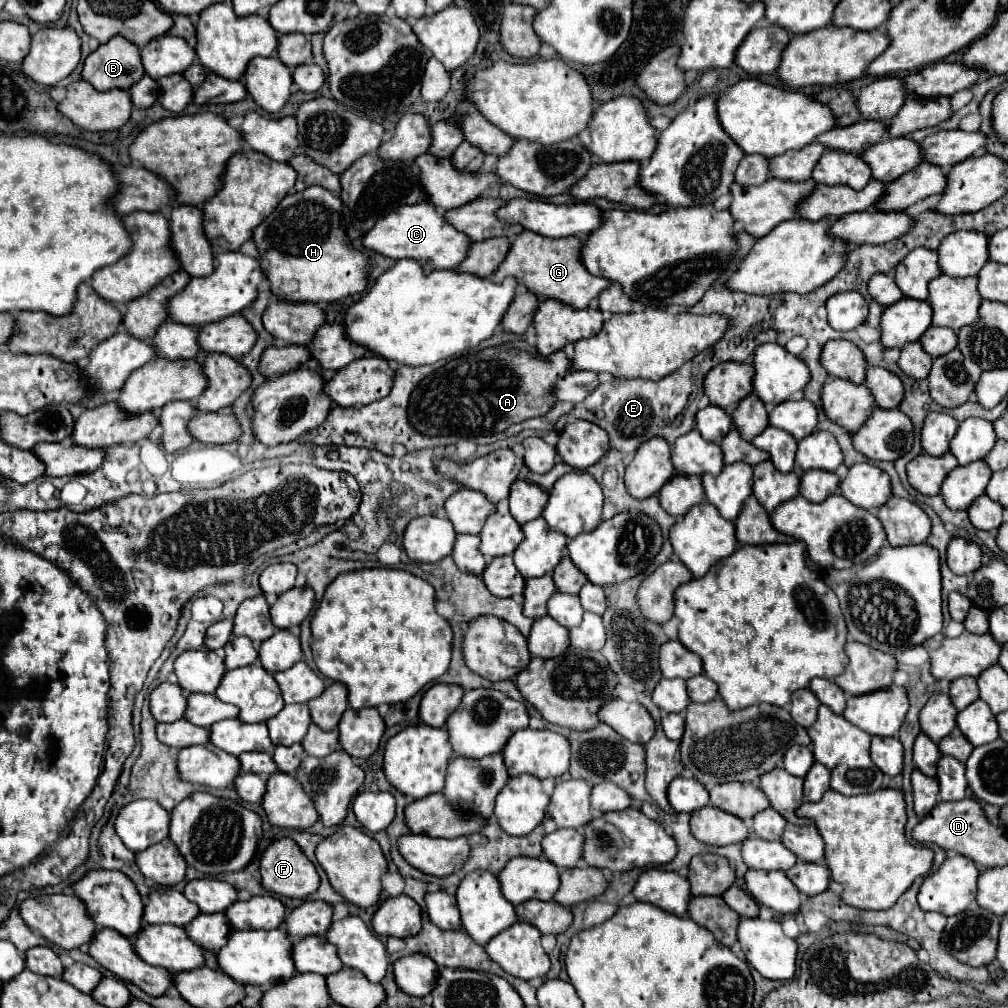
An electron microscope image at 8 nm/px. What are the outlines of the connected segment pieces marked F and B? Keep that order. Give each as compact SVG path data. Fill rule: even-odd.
M290 837L276 839L274 843L268 845L268 849L262 855L260 861L260 875L262 875L262 887L274 895L284 895L284 897L294 897L294 899L306 899L312 895L318 885L320 885L320 875L316 867L308 861L308 857L302 853L298 843Z
M120 35L92 51L82 69L82 79L100 91L130 89L144 75L138 47Z

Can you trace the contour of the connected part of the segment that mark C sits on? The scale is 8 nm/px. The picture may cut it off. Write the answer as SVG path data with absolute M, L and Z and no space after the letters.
M426 201L394 209L392 213L376 221L376 225L362 239L362 245L370 251L376 251L390 259L414 259L430 271L456 269L456 265L466 257L468 243L468 237L464 237L464 233L456 233L456 229L452 229L452 225L444 221L442 211L432 209L432 205L428 205Z

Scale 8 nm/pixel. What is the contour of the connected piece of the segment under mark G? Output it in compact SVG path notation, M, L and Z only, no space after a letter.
M522 231L516 235L514 243L510 245L510 251L502 265L494 271L494 281L502 281L502 277L516 277L518 285L524 285L530 293L534 293L540 301L542 299L558 299L564 305L570 305L574 309L588 307L600 291L610 287L610 281L604 281L602 277L590 275L582 261L580 261L580 245L582 239L578 237L566 237L566 239L550 239L540 237L532 231Z

